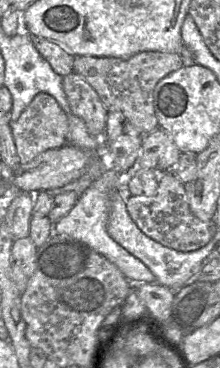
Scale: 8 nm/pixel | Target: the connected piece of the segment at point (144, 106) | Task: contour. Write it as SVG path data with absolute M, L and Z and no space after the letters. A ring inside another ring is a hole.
M143 51L125 60L116 57L75 56L73 72L84 77L96 91L108 112L122 112L135 128L143 135L146 135L159 128L153 104L155 86L162 78L180 69L184 65L183 57L177 53Z

